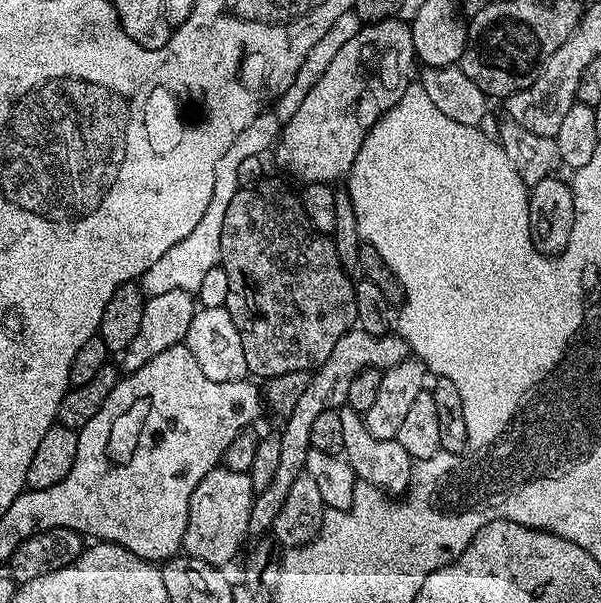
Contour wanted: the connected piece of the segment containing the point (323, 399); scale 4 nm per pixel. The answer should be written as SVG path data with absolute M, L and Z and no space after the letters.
M354 328L341 337L339 344L335 344L335 349L331 351L331 356L327 356L327 360L323 360L323 364L309 374L307 389L295 404L295 412L291 412L291 416L284 419L285 431L280 431L279 434L279 468L275 472L275 480L271 480L271 484L267 484L267 488L254 497L249 521L250 535L265 536L272 531L275 516L279 516L279 508L283 508L287 492L291 492L291 484L295 484L295 480L304 471L307 452L311 448L311 427L315 425L317 417L322 412L337 410L346 405L347 392L355 376L359 376L359 372L372 369L382 372L390 370L404 362L410 354L405 339L393 332L369 334L366 330Z

